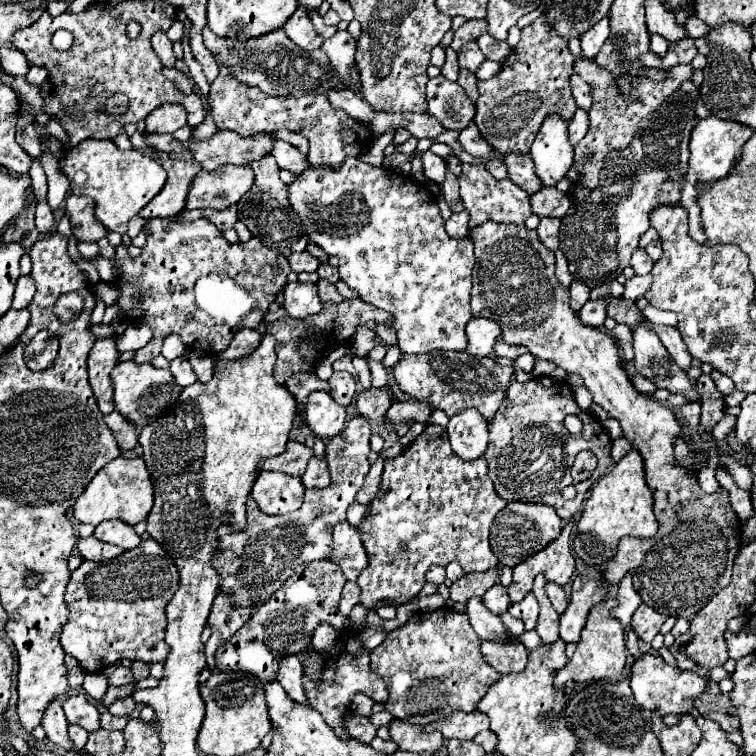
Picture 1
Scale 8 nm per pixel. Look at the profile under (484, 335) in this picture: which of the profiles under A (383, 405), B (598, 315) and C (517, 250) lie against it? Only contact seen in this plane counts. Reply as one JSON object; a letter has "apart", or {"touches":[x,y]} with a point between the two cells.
{"A":"apart","B":"apart","C":{"touches":[493,322]}}

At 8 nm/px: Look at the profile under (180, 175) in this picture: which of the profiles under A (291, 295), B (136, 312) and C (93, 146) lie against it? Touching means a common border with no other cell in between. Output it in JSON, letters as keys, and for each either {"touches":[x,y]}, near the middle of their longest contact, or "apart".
{"A":"apart","B":{"touches":[162,217]},"C":{"touches":[160,190]}}

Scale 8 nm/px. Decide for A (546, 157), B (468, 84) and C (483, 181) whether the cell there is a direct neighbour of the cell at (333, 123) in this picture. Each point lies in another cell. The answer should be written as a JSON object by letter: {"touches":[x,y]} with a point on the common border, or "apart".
{"A":"apart","B":"apart","C":"apart"}

